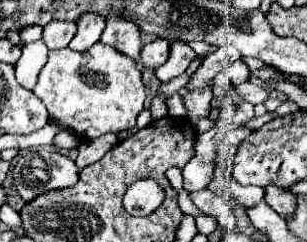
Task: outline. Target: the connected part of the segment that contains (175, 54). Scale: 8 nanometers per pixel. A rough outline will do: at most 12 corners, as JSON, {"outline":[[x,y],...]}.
{"outline":[[175,40],[167,62],[155,74],[169,82],[183,74],[195,52]]}

